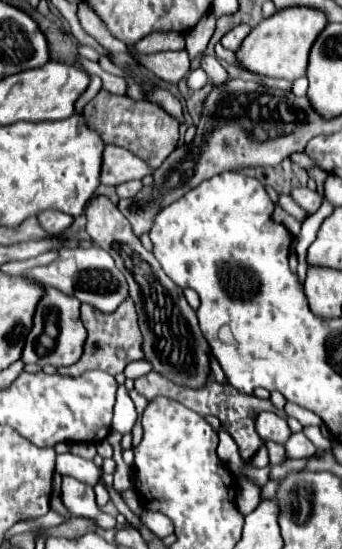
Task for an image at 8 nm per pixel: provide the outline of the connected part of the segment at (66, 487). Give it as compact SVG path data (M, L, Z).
M63 477L61 497L63 497L65 507L73 513L73 517L91 517L91 519L97 521L100 528L116 528L116 518L99 511L91 485L87 485L87 483L79 481L79 479Z

